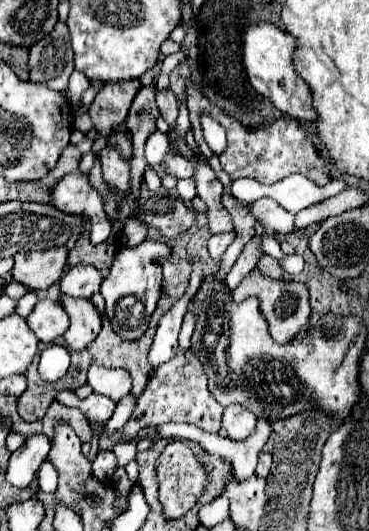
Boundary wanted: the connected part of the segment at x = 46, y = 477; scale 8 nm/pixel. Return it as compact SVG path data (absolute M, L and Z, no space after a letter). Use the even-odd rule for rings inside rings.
M45 460L39 466L35 478L39 482L39 490L43 490L43 492L55 492L57 490L57 470L53 468L53 464L49 464L49 460Z

